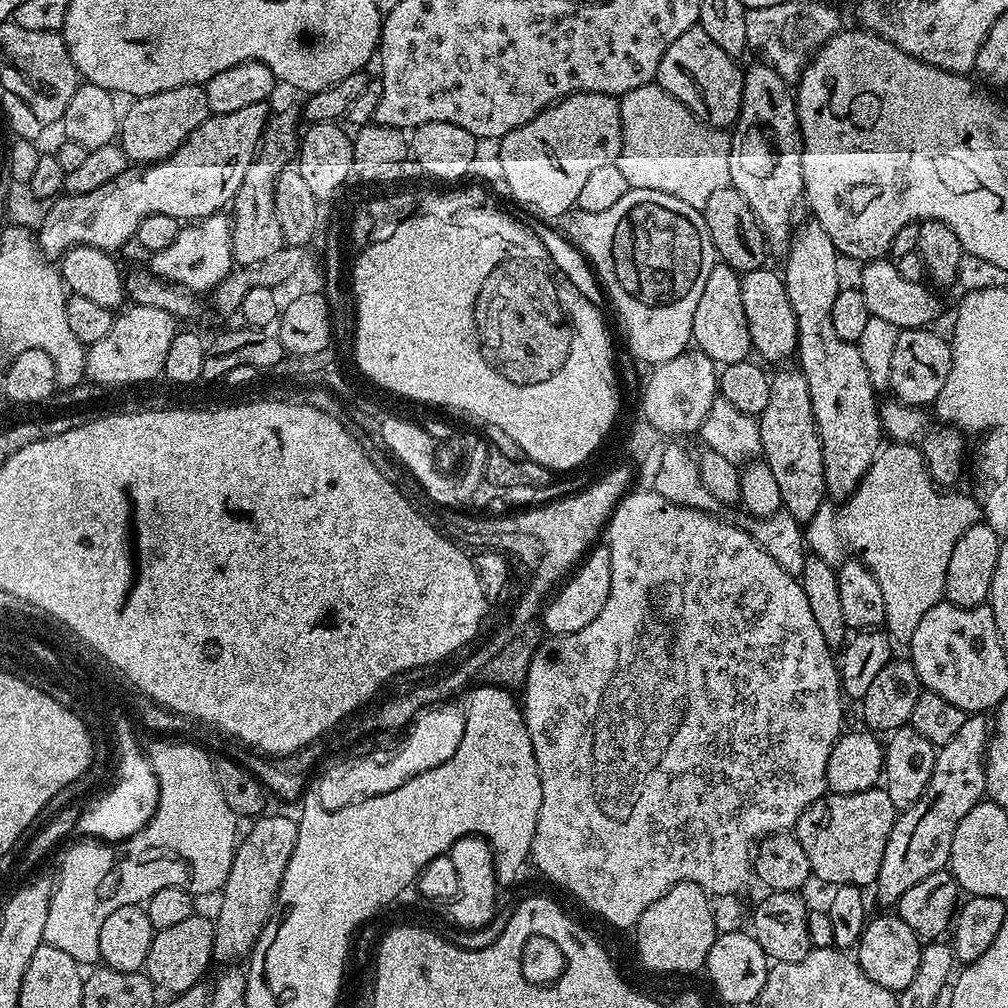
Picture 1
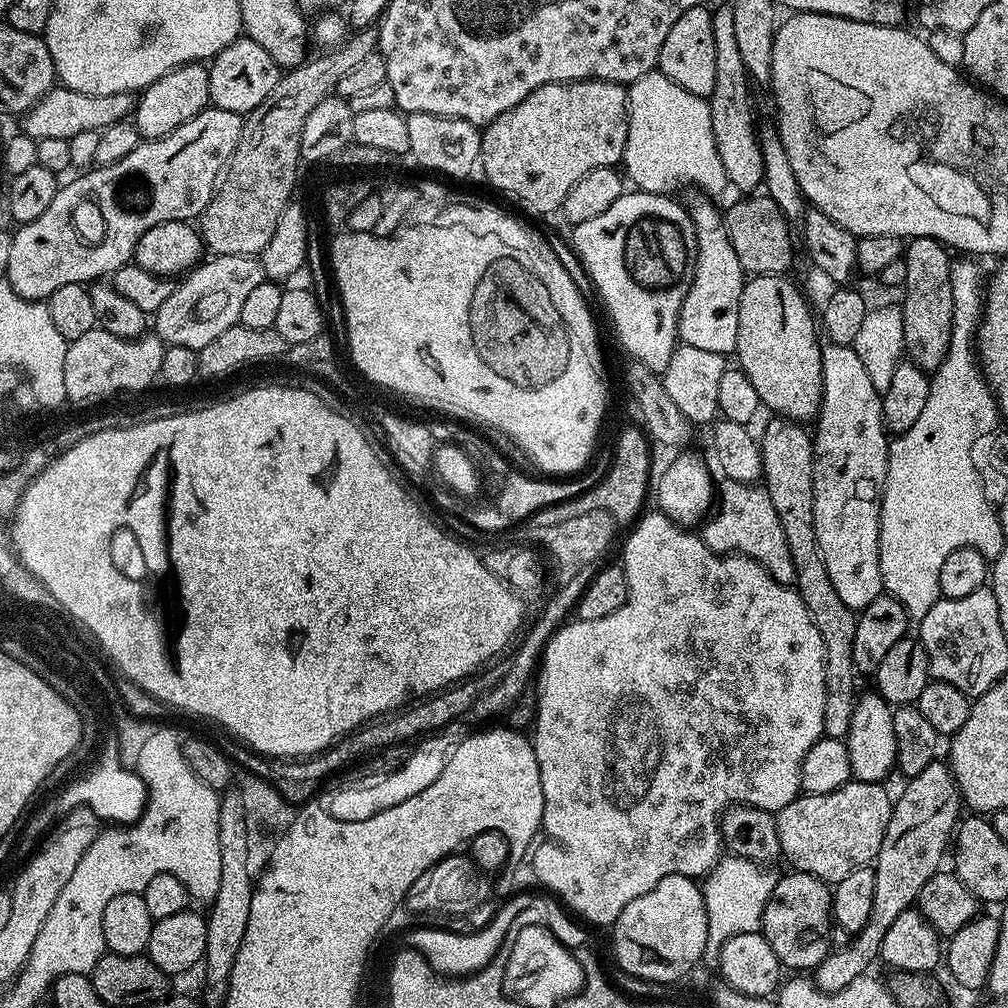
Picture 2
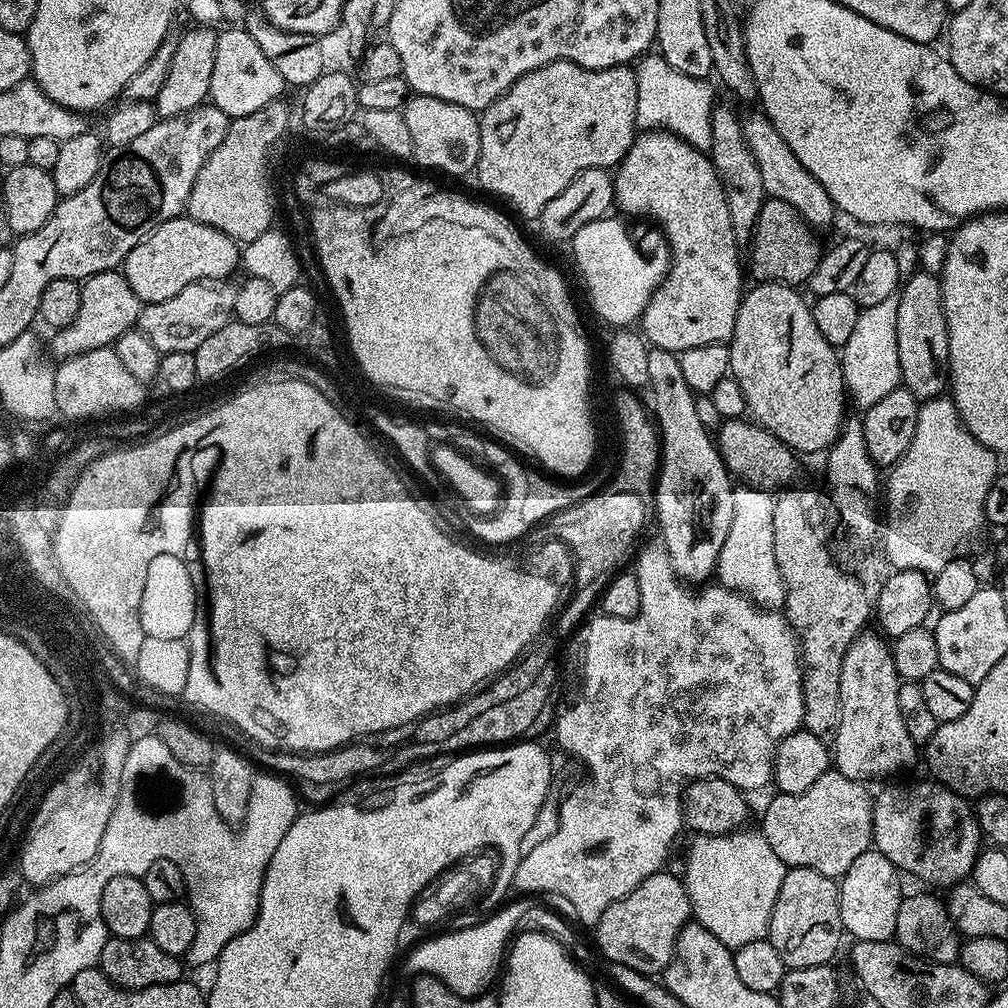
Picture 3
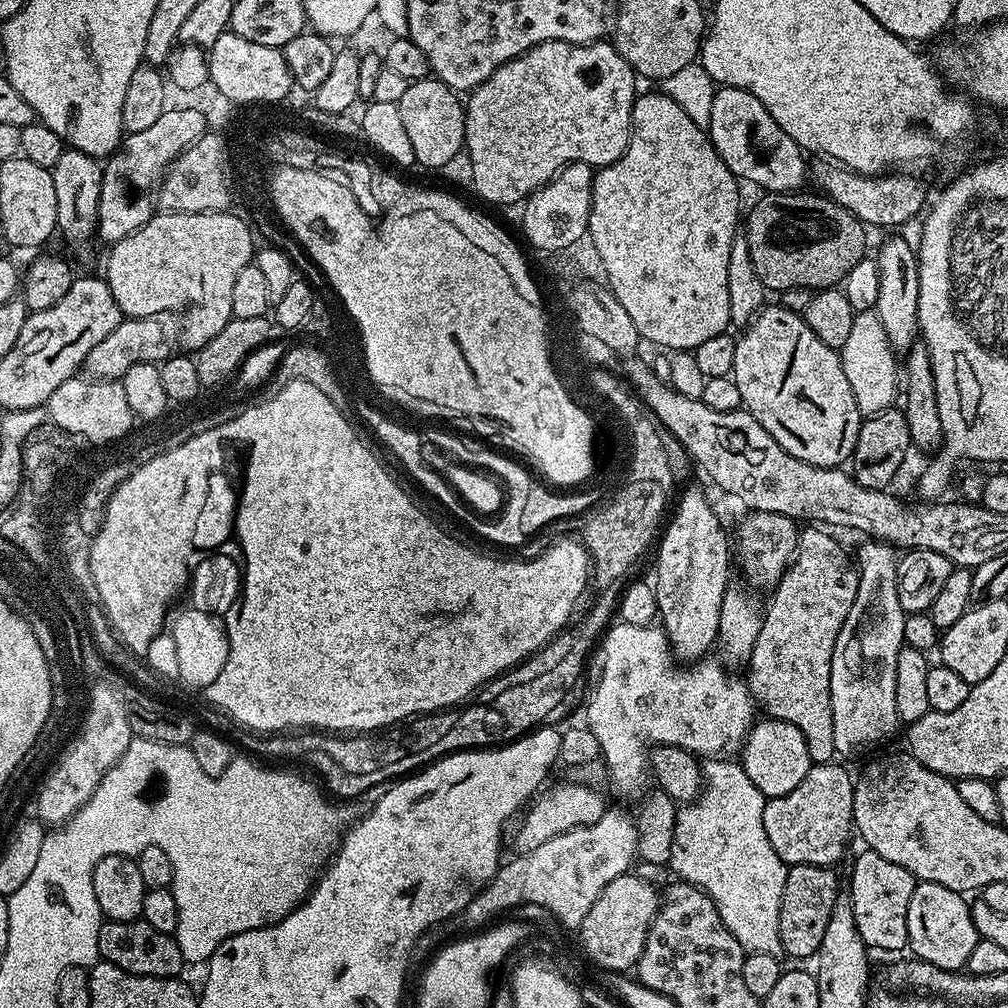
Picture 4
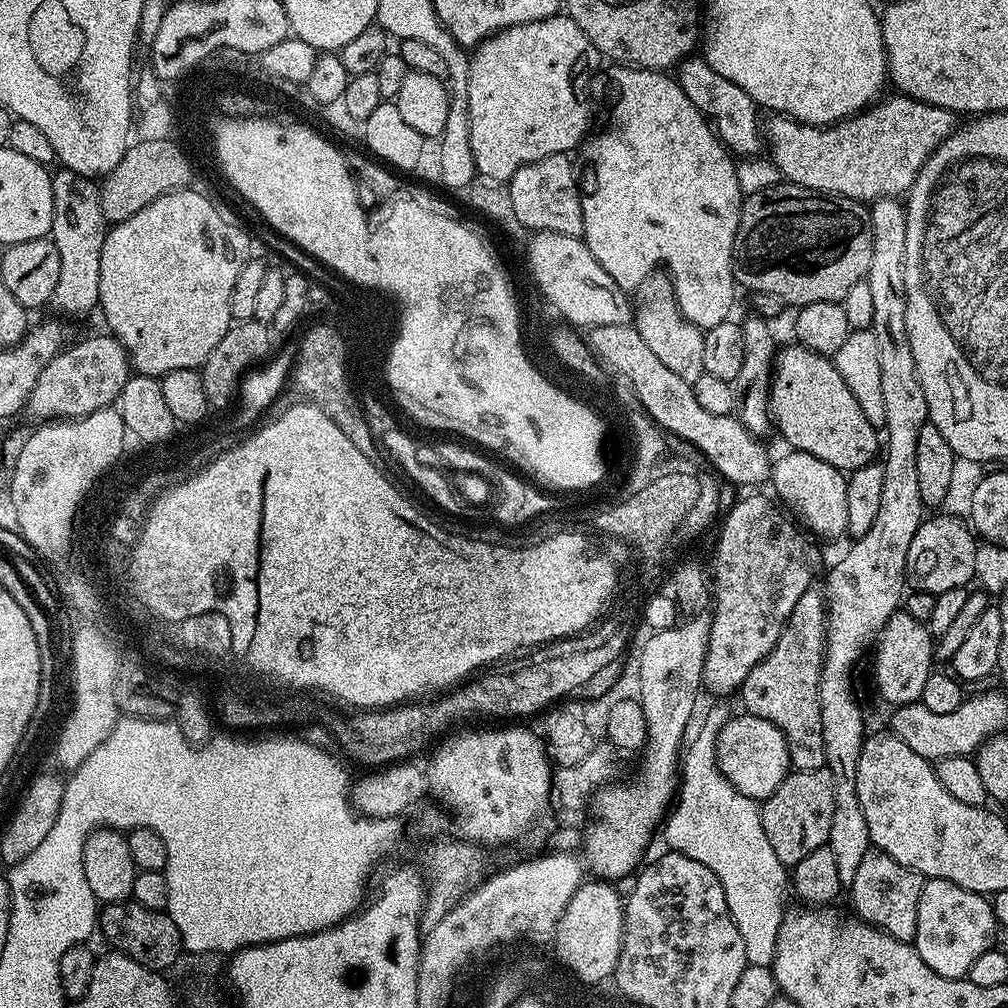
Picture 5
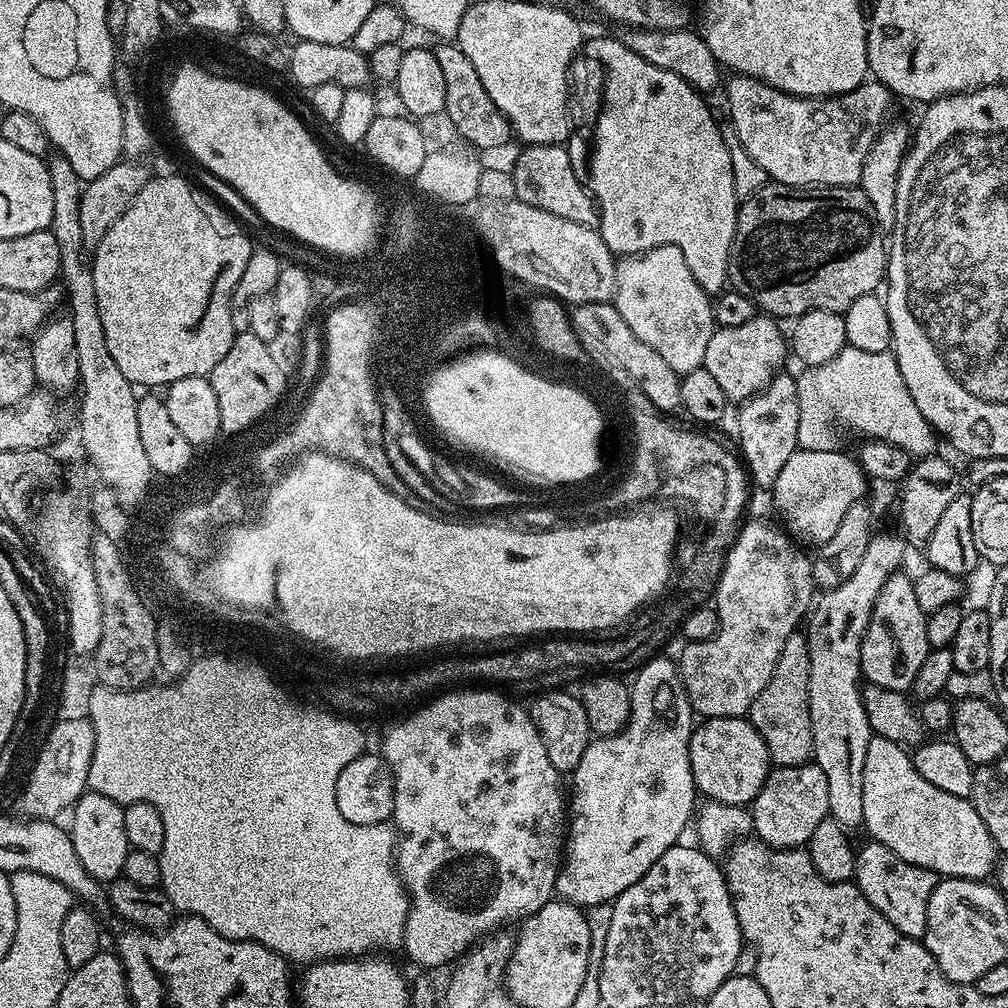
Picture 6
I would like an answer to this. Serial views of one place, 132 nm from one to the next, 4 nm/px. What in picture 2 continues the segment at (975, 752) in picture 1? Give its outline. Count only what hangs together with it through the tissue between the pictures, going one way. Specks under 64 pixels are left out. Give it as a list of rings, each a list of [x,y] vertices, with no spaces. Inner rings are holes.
[[[937,758],[922,770],[922,774],[911,777],[907,781],[904,793],[895,797],[890,814],[890,822],[886,826],[886,834],[882,838],[882,846],[878,850],[874,861],[874,906],[870,910],[870,918],[866,918],[866,926],[851,937],[850,943],[846,948],[837,948],[829,951],[828,957],[814,969],[814,979],[818,987],[823,992],[837,992],[845,986],[850,986],[854,978],[865,975],[872,963],[877,963],[882,946],[882,938],[886,930],[897,920],[898,914],[909,911],[915,905],[918,894],[926,882],[935,872],[941,871],[944,860],[944,851],[949,851],[950,845],[954,840],[954,833],[961,819],[962,801],[960,791],[956,785],[956,779],[951,768],[943,759]]]

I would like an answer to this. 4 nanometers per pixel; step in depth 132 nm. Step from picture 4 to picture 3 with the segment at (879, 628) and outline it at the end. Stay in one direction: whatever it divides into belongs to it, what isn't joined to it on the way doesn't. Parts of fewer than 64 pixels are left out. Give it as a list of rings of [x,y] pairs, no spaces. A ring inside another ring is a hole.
[[[866,630],[860,633],[854,642],[850,644],[850,648],[846,652],[846,657],[843,659],[841,679],[839,682],[839,726],[836,731],[836,737],[832,741],[832,758],[835,769],[840,773],[845,774],[845,776],[851,780],[858,780],[861,782],[869,782],[868,780],[872,778],[886,776],[912,765],[918,756],[918,752],[920,752],[918,745],[913,742],[913,739],[910,737],[910,734],[907,733],[906,728],[903,725],[902,712],[898,707],[898,690],[900,689],[902,682],[897,674],[896,667],[894,666],[891,647],[879,633],[874,632],[874,634],[872,634],[870,632],[870,630]]]

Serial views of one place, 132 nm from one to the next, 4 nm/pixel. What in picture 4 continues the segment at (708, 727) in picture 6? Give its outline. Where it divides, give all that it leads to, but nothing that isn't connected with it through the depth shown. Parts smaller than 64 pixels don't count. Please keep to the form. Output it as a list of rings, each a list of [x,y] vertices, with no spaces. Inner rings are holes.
[[[757,719],[748,731],[738,756],[739,763],[765,797],[790,794],[790,790],[806,778],[813,765],[810,750],[806,750],[806,738],[802,738],[802,730],[798,730],[798,726],[790,726],[790,722],[763,719]]]

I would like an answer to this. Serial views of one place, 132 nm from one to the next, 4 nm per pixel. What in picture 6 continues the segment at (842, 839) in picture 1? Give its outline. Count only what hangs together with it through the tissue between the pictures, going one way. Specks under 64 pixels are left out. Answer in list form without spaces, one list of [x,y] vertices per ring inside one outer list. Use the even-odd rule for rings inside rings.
[[[814,762],[790,766],[789,768],[773,767],[769,771],[762,790],[752,799],[750,805],[751,831],[755,839],[761,840],[771,848],[799,848],[807,845],[808,839],[818,830],[818,822],[829,819],[830,789],[826,787],[826,774]]]

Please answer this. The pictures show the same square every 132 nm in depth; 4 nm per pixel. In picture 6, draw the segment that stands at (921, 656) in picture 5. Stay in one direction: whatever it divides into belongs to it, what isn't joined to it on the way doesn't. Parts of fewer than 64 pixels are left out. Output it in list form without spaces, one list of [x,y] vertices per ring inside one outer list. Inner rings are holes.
[[[897,570],[882,586],[878,598],[872,607],[872,617],[862,638],[860,671],[863,679],[870,684],[877,684],[886,690],[907,693],[912,683],[926,662],[928,639],[926,638],[926,613],[918,606],[918,597],[914,594],[914,580],[910,575],[903,576]]]

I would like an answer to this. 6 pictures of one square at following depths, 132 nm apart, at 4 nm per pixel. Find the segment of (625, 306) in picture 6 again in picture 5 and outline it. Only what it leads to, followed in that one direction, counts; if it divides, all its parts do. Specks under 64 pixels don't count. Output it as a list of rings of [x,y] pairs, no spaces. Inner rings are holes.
[[[656,274],[647,281],[643,289],[644,304],[635,305],[634,327],[646,346],[663,362],[673,374],[678,374],[688,384],[692,384],[704,370],[704,332],[680,313],[669,277]]]

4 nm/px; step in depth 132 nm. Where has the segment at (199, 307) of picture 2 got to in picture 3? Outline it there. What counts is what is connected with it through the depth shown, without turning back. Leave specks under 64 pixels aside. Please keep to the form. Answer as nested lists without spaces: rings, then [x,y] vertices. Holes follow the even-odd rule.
[[[228,278],[199,280],[196,284],[178,290],[178,294],[174,294],[174,298],[166,298],[166,302],[143,305],[138,321],[139,331],[144,332],[146,338],[150,338],[150,342],[154,342],[154,346],[162,354],[165,352],[195,353],[196,348],[202,346],[202,342],[206,342],[206,338],[210,338],[210,334],[214,334],[214,330],[222,330],[222,326],[226,326],[233,319],[232,311],[234,310],[237,285],[231,284],[232,282]]]

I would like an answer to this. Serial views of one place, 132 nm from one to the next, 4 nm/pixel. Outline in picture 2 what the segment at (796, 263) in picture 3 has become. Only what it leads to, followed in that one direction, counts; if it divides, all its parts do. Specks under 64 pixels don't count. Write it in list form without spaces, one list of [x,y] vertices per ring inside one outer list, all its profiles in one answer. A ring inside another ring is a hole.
[[[748,194],[736,198],[723,213],[724,229],[728,232],[730,242],[734,246],[734,254],[738,254],[738,262],[745,273],[752,276],[778,276],[787,273],[792,264],[792,232],[790,221],[782,214],[782,210],[767,194]]]

